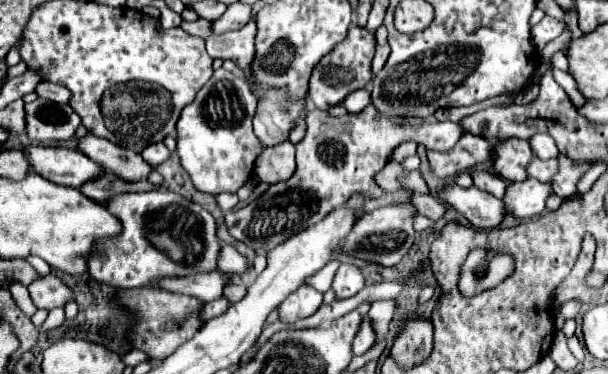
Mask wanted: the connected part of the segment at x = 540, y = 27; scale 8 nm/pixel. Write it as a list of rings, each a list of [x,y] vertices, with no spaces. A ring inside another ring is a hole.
[[[545,16],[537,26],[533,26],[531,40],[533,40],[533,44],[535,44],[537,50],[543,50],[545,44],[551,42],[551,40],[555,40],[563,30],[565,30],[565,24],[563,22],[555,20],[551,16]]]

